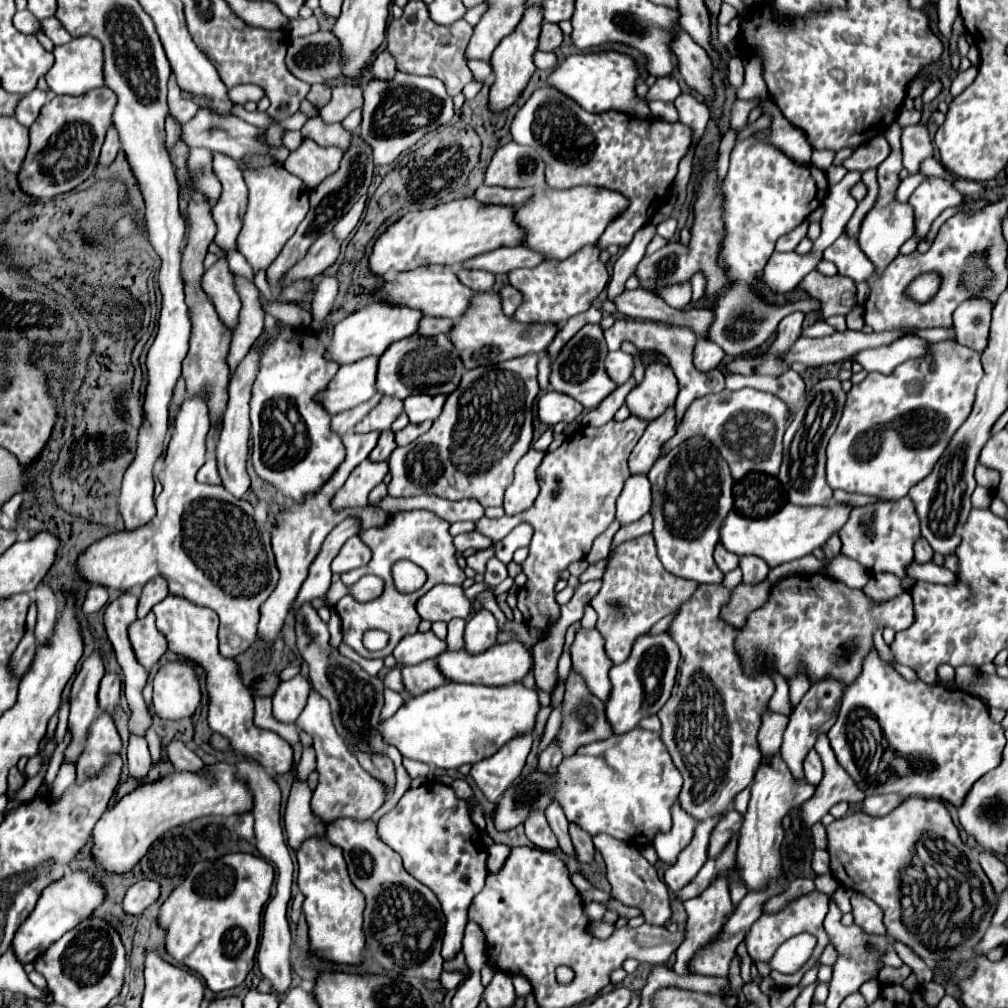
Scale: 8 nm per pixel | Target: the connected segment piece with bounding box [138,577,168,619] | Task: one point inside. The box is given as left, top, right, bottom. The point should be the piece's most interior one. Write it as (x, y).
(153, 592)

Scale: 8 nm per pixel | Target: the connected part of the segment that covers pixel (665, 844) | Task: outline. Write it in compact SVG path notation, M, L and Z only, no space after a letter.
M678 801L672 805L670 811L672 811L672 829L656 833L654 837L654 847L658 851L658 857L668 865L672 865L678 853L690 843L696 827L694 817L690 817L682 807L678 807Z

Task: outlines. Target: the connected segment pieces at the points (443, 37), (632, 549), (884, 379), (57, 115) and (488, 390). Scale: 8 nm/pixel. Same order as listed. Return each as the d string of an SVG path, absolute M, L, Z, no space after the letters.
M410 1L404 7L404 15L400 19L392 19L386 31L386 45L388 51L394 55L398 71L412 73L412 75L430 75L440 79L446 85L448 95L458 95L464 85L472 81L472 73L466 65L464 51L472 37L472 25L466 21L456 21L450 27L436 25L428 11L424 1Z
M652 535L620 543L608 559L600 591L590 601L590 605L598 613L596 629L604 637L604 649L612 663L626 661L634 641L640 635L648 633L650 627L662 617L676 613L682 601L686 601L696 587L698 583L684 577L676 577L664 569L656 555Z
M950 341L938 343L938 353L934 357L906 361L898 365L890 375L868 373L868 377L854 385L848 391L848 399L838 423L836 433L832 435L826 455L826 479L832 489L844 489L848 493L862 493L898 501L906 497L910 487L922 481L934 467L934 463L944 453L954 431L970 415L976 387L982 379L980 353L966 349L962 345L950 345Z
M98 87L84 95L58 95L48 101L30 127L30 149L20 173L20 187L28 195L50 199L74 191L94 171L106 129L112 123L116 93L110 87Z
M538 355L510 359L498 365L476 367L464 373L458 389L448 395L440 417L434 421L428 433L420 435L406 447L396 447L388 459L392 481L388 485L390 497L416 497L436 495L448 501L460 501L464 497L478 499L484 507L496 507L504 501L504 491L514 479L514 467L520 457L530 449L534 437L534 399L538 395L536 381Z

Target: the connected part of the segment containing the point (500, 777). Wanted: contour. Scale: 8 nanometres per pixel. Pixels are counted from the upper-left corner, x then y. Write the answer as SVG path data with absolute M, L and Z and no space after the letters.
M532 735L518 737L518 741L510 741L510 745L504 745L492 757L486 757L484 761L472 765L470 775L488 801L496 801L520 775L530 747Z

